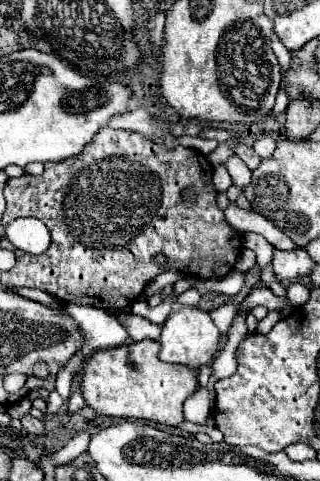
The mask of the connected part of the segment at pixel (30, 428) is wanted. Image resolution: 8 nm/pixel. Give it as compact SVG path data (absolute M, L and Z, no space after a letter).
M24 414L24 416L20 418L20 422L22 422L22 428L24 428L28 434L42 434L42 432L44 432L44 424L42 424L38 418L30 416L30 414Z

